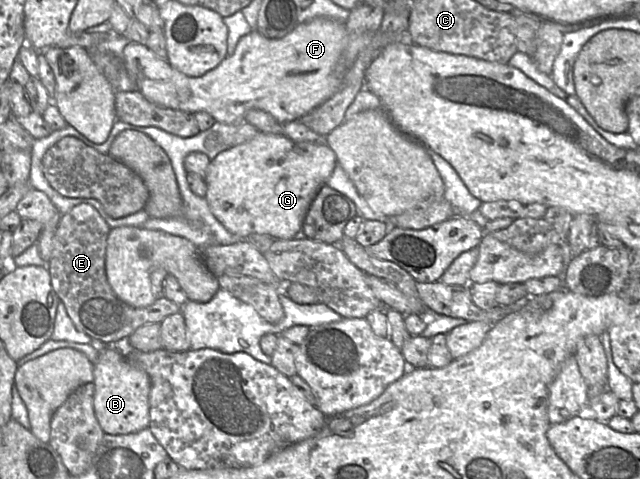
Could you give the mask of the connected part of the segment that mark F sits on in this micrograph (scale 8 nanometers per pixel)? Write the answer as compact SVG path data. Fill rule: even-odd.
M315 18L298 23L286 36L270 39L252 30L243 36L233 55L227 56L216 68L200 77L189 77L152 52L146 45L130 41L123 50L123 62L128 76L134 82L135 90L147 100L159 106L189 113L205 111L216 122L239 125L245 122L250 109L260 109L271 114L278 122L286 123L301 117L330 99L341 87L346 68L341 63L347 46L345 24L327 18Z

